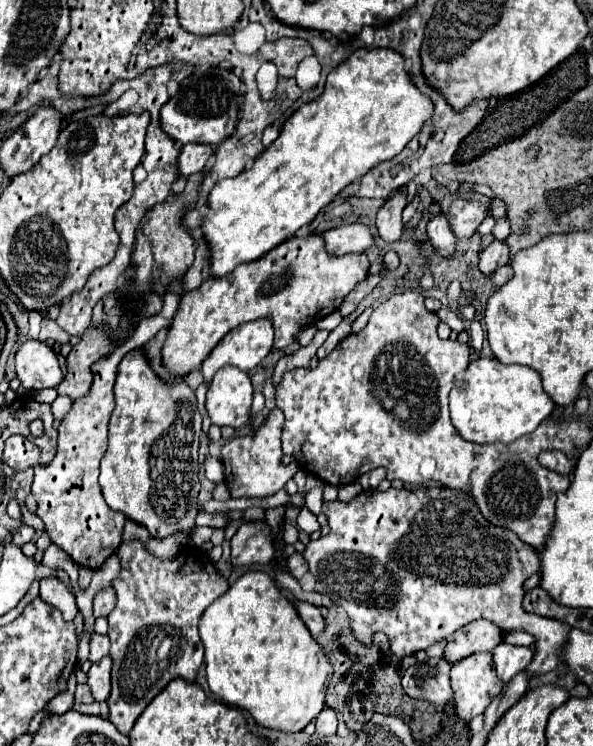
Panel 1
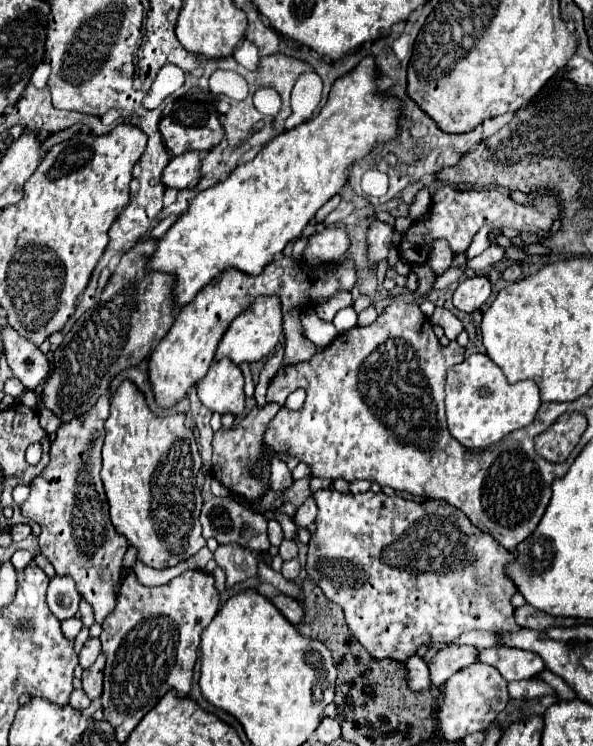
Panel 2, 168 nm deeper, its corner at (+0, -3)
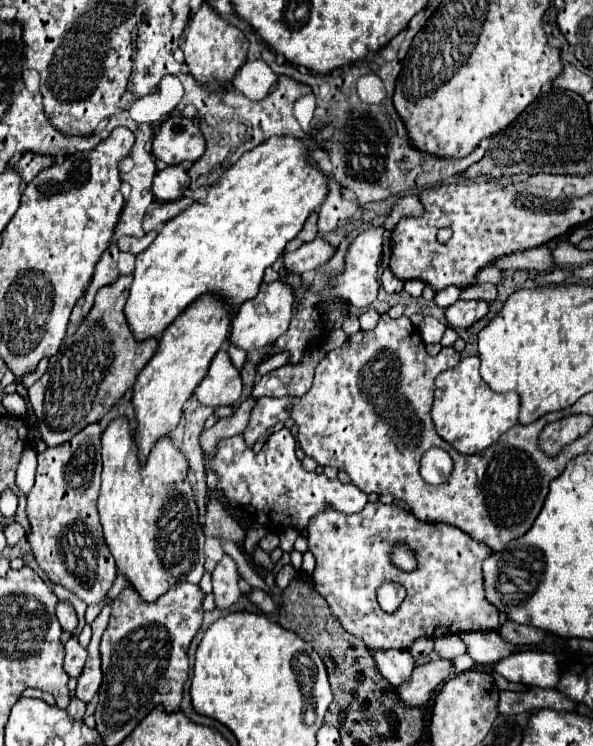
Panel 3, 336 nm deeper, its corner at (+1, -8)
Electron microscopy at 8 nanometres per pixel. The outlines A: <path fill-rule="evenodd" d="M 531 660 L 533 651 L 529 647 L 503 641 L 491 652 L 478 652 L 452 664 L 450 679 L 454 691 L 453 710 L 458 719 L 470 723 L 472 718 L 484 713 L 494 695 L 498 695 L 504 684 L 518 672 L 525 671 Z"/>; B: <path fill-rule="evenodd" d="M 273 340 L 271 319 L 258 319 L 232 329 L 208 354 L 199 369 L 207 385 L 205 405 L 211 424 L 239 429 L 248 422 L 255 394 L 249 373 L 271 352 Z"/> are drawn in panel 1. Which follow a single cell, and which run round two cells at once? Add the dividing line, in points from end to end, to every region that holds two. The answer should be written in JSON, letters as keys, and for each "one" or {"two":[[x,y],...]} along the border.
{"A":{"two":[[491,652],[496,675],[504,683]]},"B":{"two":[[248,373],[234,365],[224,365],[207,385]]}}

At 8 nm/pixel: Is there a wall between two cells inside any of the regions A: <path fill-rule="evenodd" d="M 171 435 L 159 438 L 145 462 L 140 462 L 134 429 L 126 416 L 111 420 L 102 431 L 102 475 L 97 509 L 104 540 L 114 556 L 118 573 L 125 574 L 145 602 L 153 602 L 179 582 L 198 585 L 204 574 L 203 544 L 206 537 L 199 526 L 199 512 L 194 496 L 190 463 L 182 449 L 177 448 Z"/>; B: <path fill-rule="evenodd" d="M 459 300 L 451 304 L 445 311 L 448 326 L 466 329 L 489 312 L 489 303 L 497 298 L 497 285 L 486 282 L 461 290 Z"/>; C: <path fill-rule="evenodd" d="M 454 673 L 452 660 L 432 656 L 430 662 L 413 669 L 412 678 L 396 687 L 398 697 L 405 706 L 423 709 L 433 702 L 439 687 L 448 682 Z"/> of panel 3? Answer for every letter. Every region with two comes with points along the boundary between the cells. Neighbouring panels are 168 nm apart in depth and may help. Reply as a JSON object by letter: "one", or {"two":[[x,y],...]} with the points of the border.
{"A":"one","B":{"two":[[459,299],[483,299],[488,304]]},"C":"one"}

